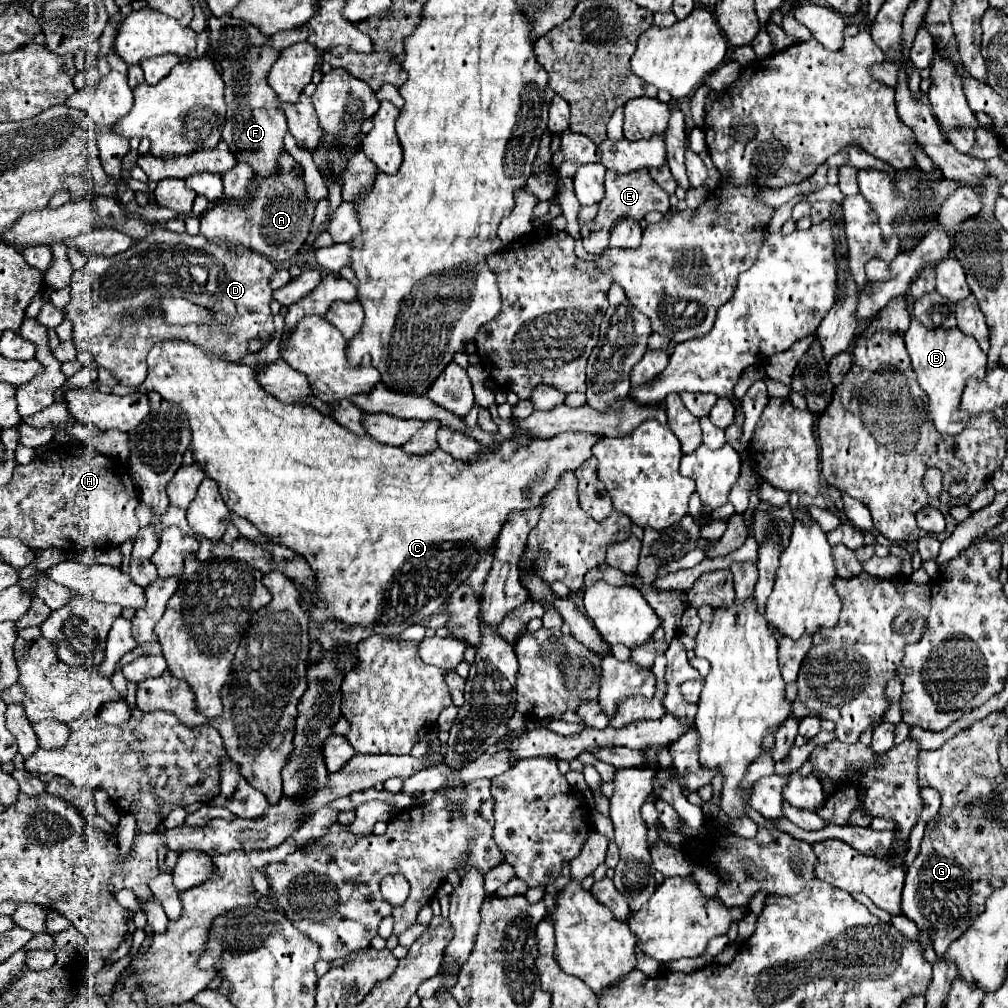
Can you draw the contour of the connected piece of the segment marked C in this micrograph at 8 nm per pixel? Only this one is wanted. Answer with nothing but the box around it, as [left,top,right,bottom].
[139,341,603,673]

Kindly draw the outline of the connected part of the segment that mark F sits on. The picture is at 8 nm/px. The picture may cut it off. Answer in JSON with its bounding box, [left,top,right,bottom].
[207,15,287,177]

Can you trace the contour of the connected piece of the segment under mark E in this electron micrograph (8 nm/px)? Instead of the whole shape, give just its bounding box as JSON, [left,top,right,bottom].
[585,169,669,253]

